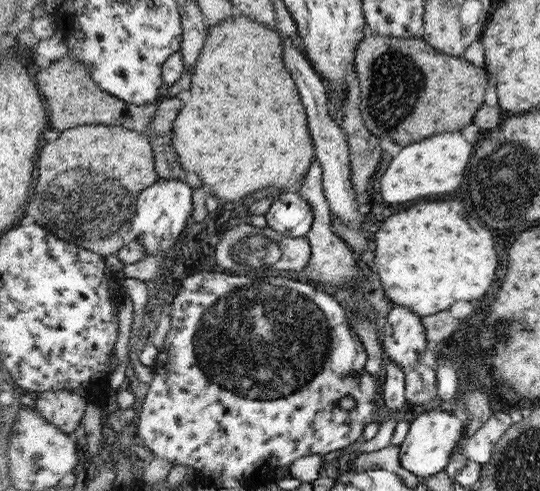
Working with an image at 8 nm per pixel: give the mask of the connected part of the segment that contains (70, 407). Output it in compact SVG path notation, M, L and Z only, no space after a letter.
M66 390L43 392L34 402L52 426L61 427L66 433L75 432L83 424L89 406L85 395Z

